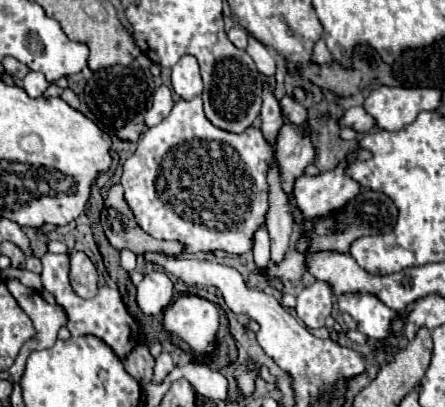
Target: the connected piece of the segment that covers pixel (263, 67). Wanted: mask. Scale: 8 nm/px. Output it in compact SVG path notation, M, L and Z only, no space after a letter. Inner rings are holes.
M249 37L249 47L247 53L253 57L253 61L257 63L257 69L265 75L265 77L275 77L275 69L277 69L277 61L275 61L275 53L267 47L263 47L257 39Z

